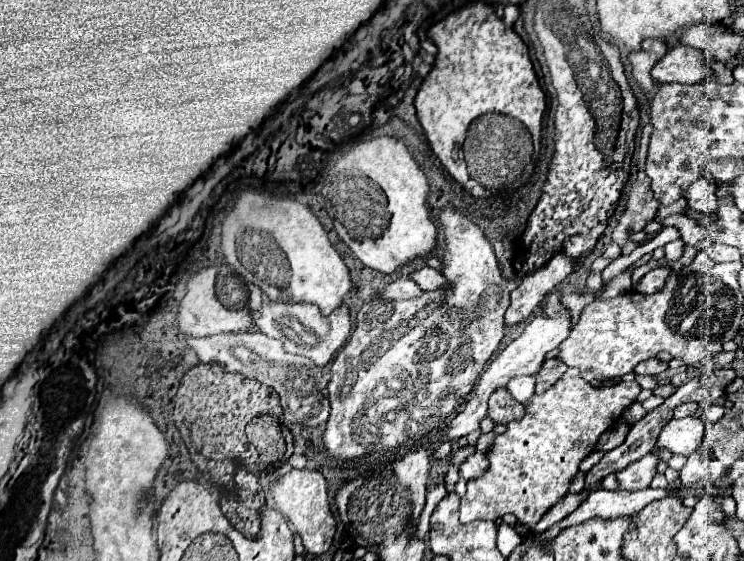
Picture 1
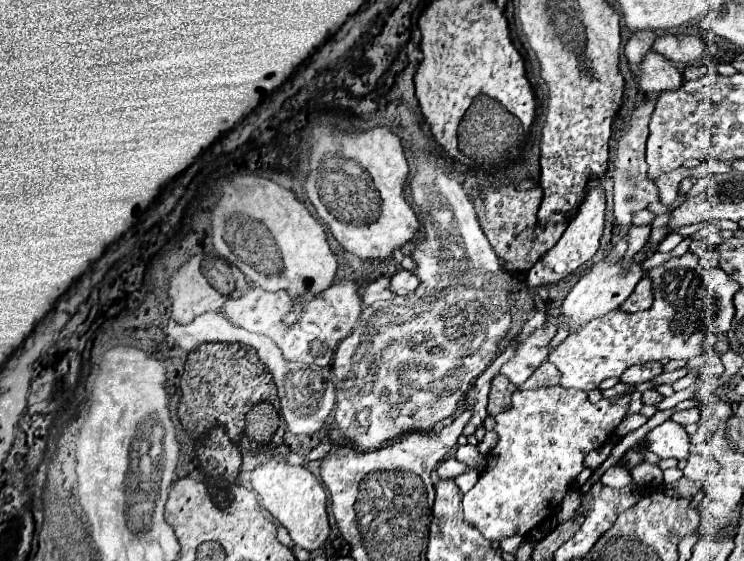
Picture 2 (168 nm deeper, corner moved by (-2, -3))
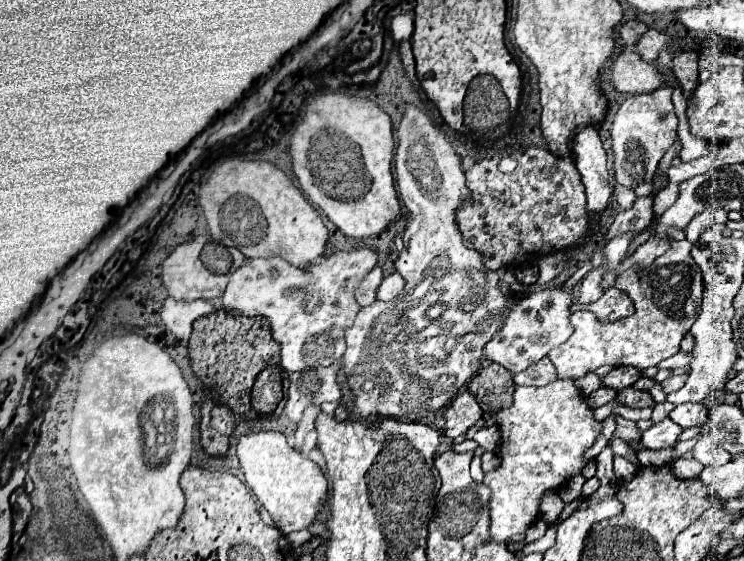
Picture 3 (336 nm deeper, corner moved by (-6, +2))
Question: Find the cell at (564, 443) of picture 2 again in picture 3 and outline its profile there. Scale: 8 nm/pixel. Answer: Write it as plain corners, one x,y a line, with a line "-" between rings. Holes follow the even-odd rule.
554,380
544,388
516,388
514,404
500,410
496,420
502,432
502,464
484,476
484,484
492,490
490,536
496,542
506,542
510,536
526,532
538,518
544,492
556,490
556,486
580,474
582,454
594,444
600,424
592,418
592,408
588,408
572,380

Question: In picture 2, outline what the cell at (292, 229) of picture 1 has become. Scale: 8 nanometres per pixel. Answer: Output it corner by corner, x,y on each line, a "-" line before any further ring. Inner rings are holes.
236,175
224,181
224,193
212,209
212,239
216,255
236,265
256,287
268,291
284,289
288,291
288,295
292,295
292,299
298,299
304,295
316,297
320,295
320,291
332,287
332,283
336,281
338,261
336,255
330,251
322,225
310,215
306,205
302,205
294,197
292,191
280,187
270,179
256,175

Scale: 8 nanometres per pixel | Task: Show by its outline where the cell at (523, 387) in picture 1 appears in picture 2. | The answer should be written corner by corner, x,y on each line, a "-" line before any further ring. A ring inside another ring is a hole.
546,323
544,327
536,329
526,341
522,341
516,349
516,355
500,369
502,375
506,375
518,389
522,383
538,369
538,365
546,359
548,343
556,335
556,325

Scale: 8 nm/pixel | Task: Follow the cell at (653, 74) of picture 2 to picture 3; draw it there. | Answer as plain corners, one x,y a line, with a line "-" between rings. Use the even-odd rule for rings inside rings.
622,52
610,66
610,82
616,92
622,94
644,94
660,88
662,74
648,62
644,62
636,52

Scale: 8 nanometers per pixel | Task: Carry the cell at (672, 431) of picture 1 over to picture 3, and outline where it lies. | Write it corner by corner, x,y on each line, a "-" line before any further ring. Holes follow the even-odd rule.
670,418
654,424
652,428
642,432
640,444
648,450
662,450
662,448
672,448
680,436
682,428
676,426

